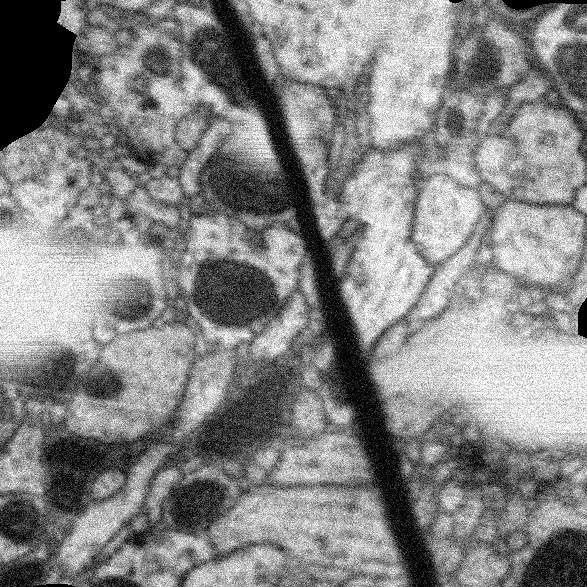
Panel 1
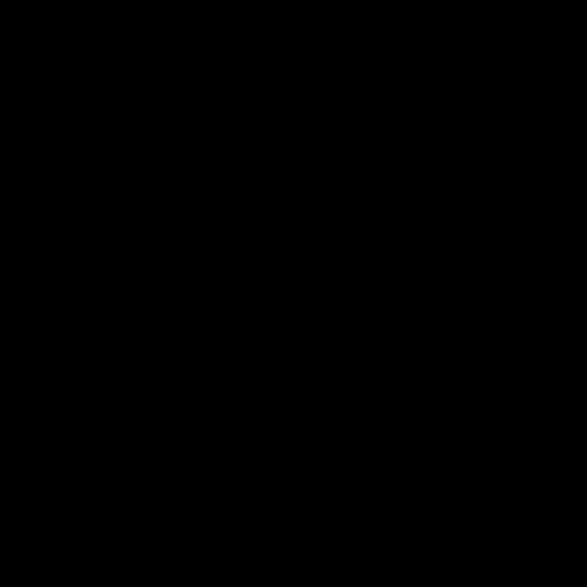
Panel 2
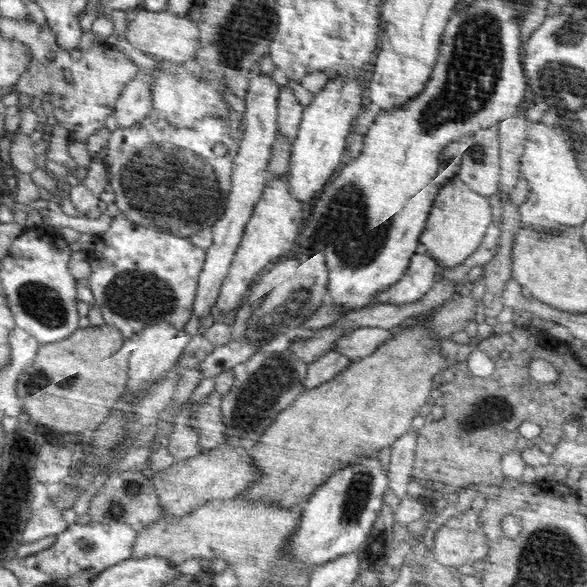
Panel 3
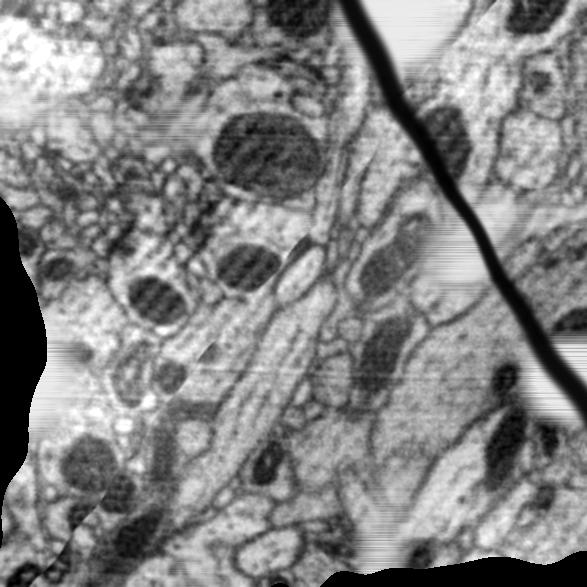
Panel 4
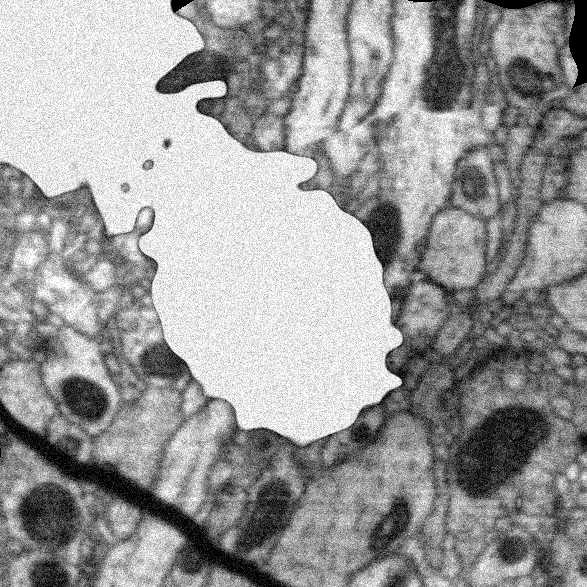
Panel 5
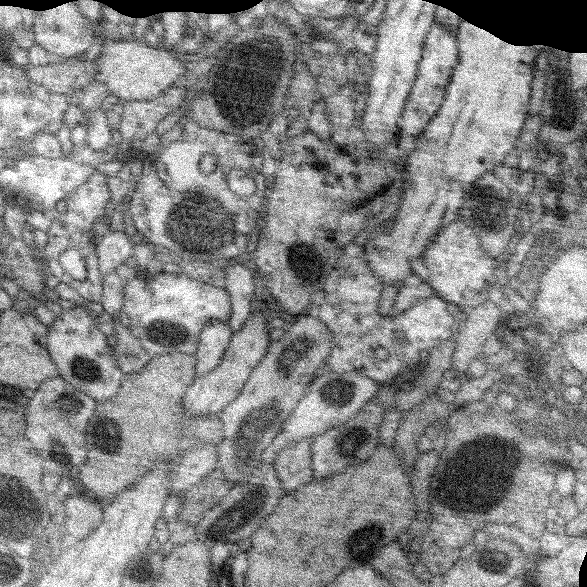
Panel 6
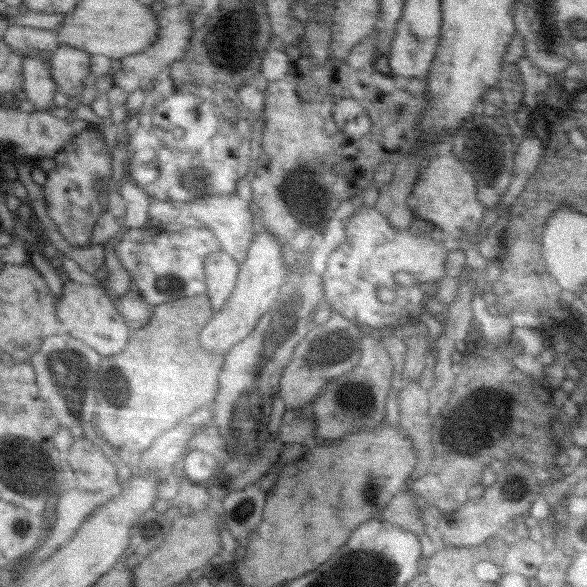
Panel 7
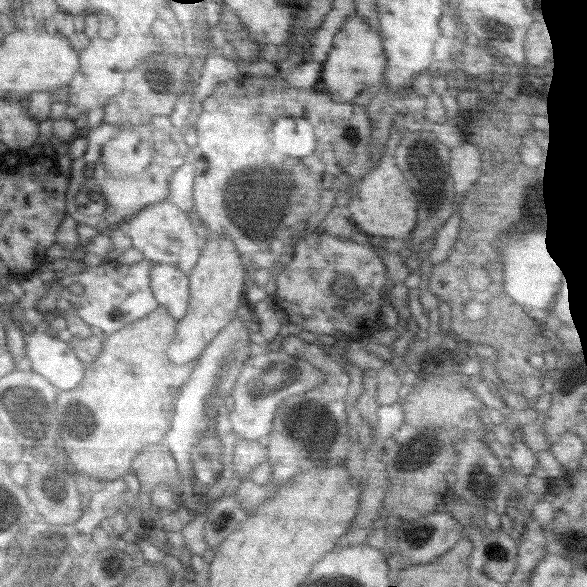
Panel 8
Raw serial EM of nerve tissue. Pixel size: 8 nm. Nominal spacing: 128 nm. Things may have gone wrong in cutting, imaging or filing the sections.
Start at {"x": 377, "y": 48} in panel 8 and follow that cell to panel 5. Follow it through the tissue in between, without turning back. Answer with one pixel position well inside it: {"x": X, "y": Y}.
{"x": 371, "y": 24}

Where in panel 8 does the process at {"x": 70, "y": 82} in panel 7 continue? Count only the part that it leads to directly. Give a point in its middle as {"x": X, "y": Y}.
{"x": 8, "y": 121}

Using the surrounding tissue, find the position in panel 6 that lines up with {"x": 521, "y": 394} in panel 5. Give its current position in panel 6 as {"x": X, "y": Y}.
{"x": 513, "y": 416}

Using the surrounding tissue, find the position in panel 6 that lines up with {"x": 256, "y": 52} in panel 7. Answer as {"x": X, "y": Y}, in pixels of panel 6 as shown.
{"x": 264, "y": 105}

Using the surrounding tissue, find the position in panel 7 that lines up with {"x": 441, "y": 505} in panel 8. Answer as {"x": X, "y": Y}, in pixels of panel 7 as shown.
{"x": 476, "y": 496}

